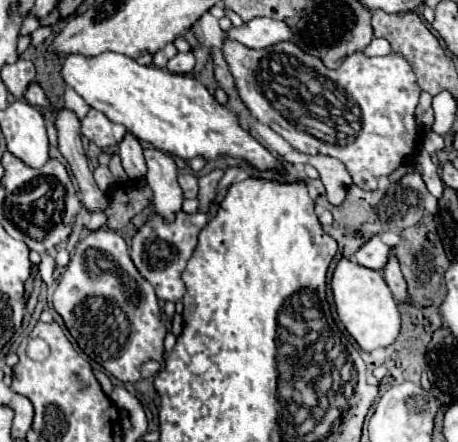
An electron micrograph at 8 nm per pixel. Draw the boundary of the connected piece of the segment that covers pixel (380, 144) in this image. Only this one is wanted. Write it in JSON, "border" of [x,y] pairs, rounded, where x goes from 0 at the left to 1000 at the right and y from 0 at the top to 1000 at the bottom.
{"border":[[[489,95],[485,118],[511,172],[520,213],[546,258],[607,299],[651,344],[681,353],[716,348],[751,367],[777,421],[821,430],[834,398],[852,398],[891,353],[908,344],[917,299],[904,271],[904,244],[913,235],[917,195],[895,140],[882,127],[856,118],[803,131],[790,118],[777,118],[760,127],[742,154],[716,158],[694,131],[664,122],[638,95],[607,95],[576,113],[546,113],[520,95]]]}

